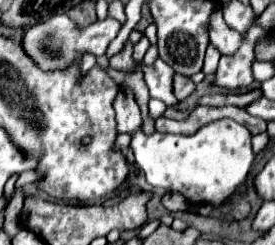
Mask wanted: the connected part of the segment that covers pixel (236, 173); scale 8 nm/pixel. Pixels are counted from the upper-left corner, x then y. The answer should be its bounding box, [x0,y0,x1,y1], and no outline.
[115,85,253,221]

